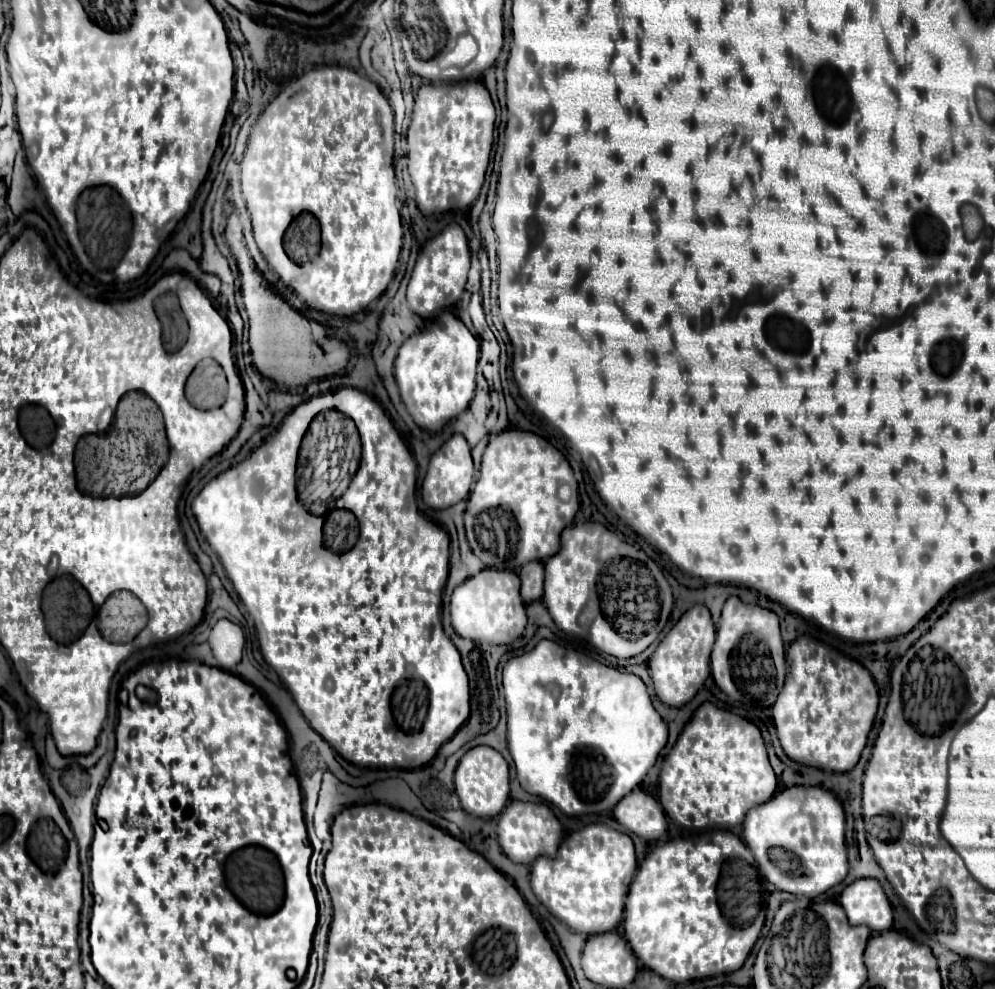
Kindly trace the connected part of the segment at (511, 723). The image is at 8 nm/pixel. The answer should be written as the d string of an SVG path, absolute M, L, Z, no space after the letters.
M549 639L539 641L533 651L507 661L507 665L503 667L503 689L505 689L505 701L507 701L507 745L509 745L509 753L517 767L517 779L519 779L521 787L531 795L537 795L537 797L553 803L567 815L579 815L579 813L589 815L589 813L601 813L601 811L613 809L627 793L631 793L643 781L647 771L655 765L659 751L667 743L667 725L663 723L661 715L653 709L647 687L637 675L623 673L613 667L605 667L599 661L595 661L579 651L565 649Z

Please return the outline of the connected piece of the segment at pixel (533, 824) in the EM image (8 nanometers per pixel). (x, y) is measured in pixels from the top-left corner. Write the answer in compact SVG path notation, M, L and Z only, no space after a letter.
M511 801L503 809L503 813L499 815L497 833L499 833L499 845L501 845L503 853L513 863L529 865L537 857L555 857L555 853L559 849L559 843L561 843L561 837L563 837L563 827L545 803Z

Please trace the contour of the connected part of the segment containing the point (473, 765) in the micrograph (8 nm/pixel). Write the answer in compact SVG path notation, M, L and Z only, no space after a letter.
M477 745L469 749L455 771L455 791L463 809L477 817L495 817L510 800L510 774L509 765L503 755L491 747Z

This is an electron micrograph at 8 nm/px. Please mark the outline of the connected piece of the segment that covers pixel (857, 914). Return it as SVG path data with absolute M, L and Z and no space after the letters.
M857 879L839 897L851 925L867 925L871 931L887 931L893 925L893 911L877 879Z

